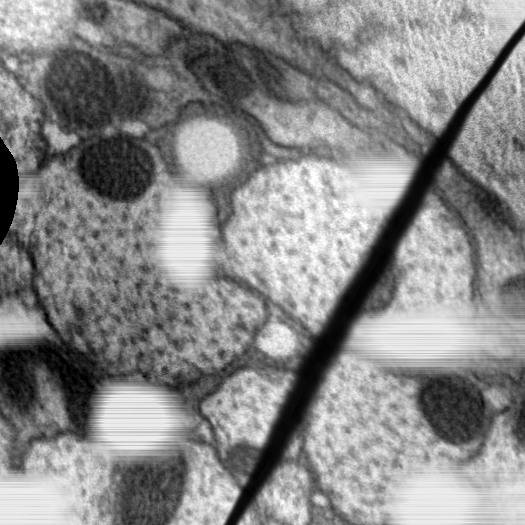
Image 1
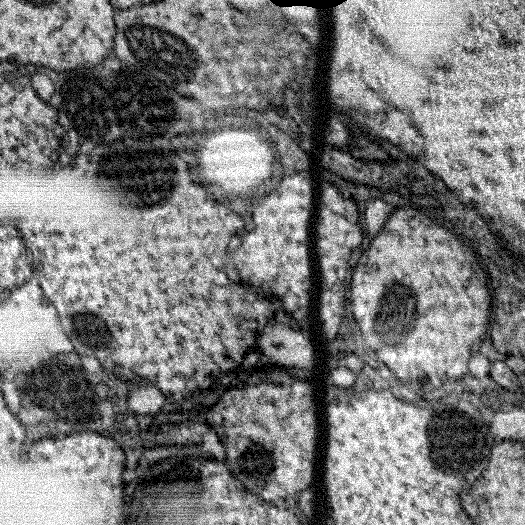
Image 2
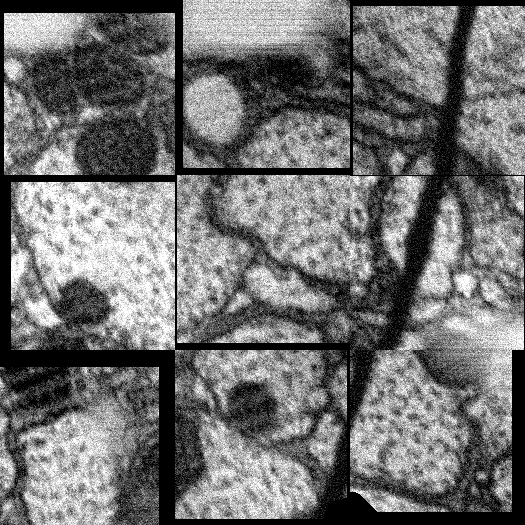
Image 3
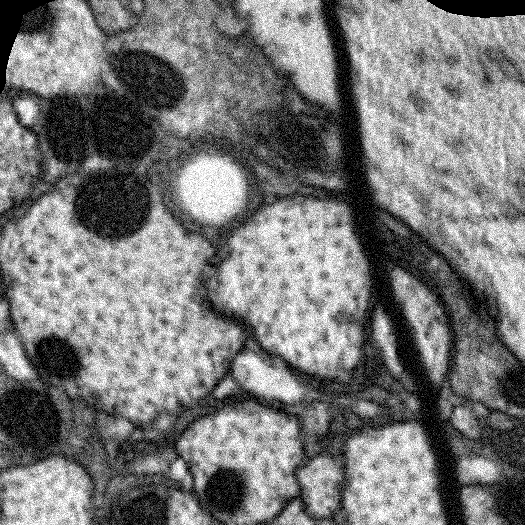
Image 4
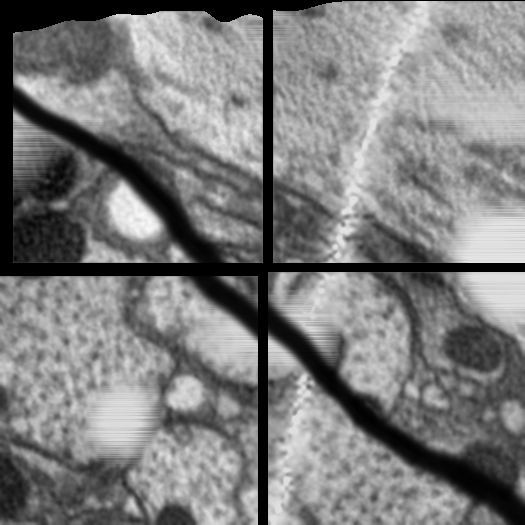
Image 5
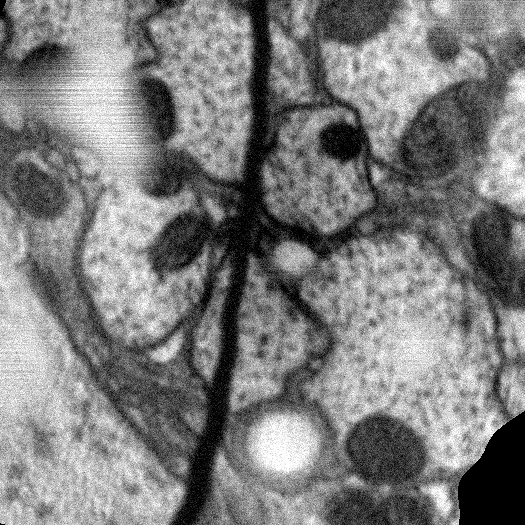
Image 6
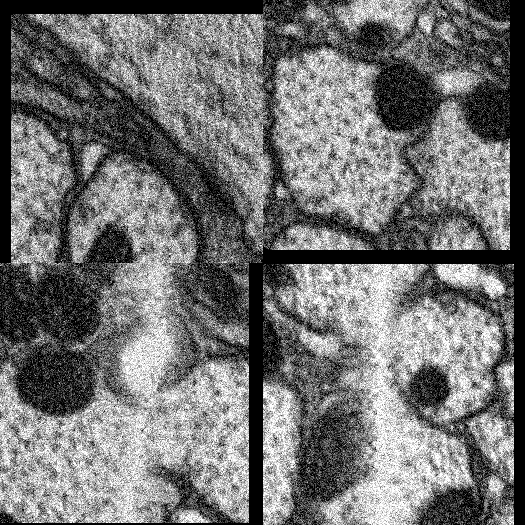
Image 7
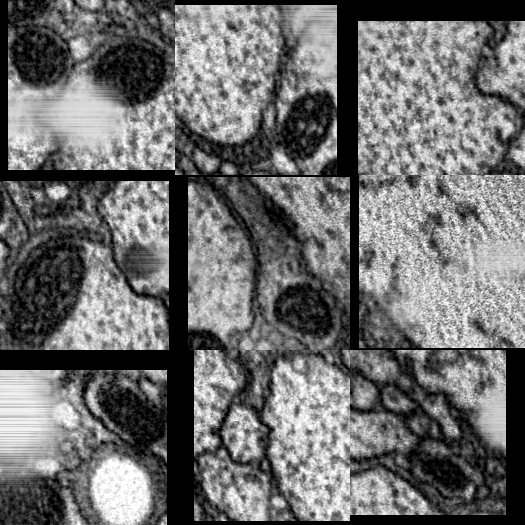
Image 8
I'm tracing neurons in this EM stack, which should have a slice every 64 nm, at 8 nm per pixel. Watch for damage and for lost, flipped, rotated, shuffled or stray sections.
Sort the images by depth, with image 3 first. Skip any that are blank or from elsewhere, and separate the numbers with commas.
3, 4, 2, 7, 5, 6, 1, 8

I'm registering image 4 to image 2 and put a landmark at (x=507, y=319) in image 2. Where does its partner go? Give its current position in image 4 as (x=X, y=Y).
(x=466, y=365)

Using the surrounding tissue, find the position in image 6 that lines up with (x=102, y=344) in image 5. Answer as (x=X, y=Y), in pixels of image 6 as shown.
(x=360, y=330)

